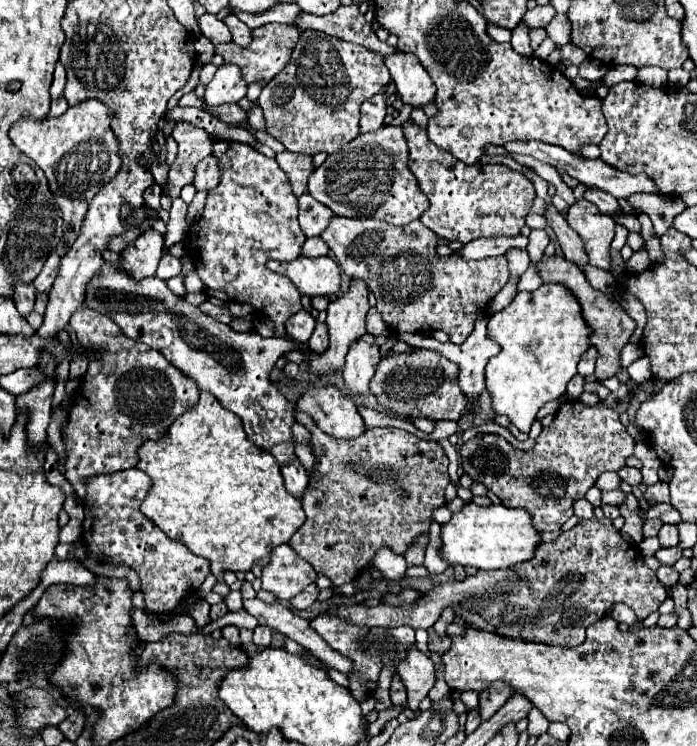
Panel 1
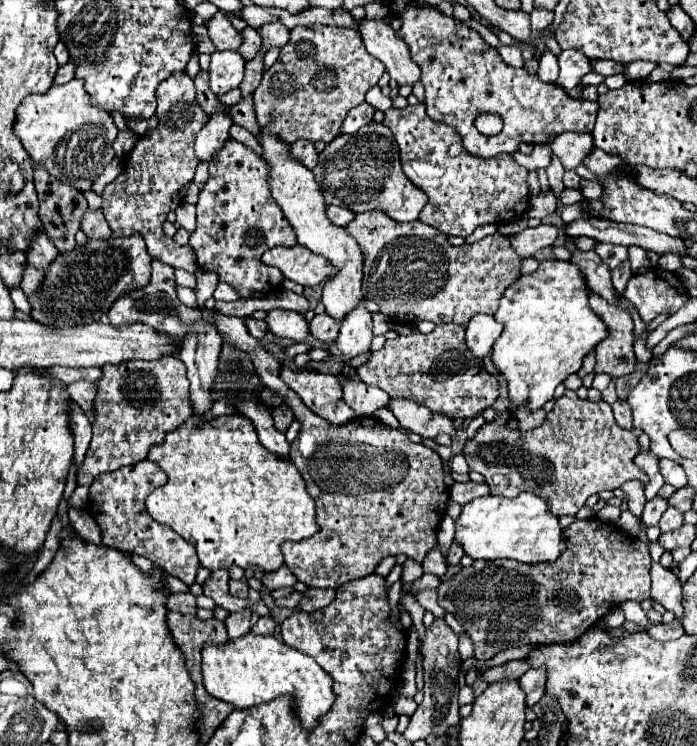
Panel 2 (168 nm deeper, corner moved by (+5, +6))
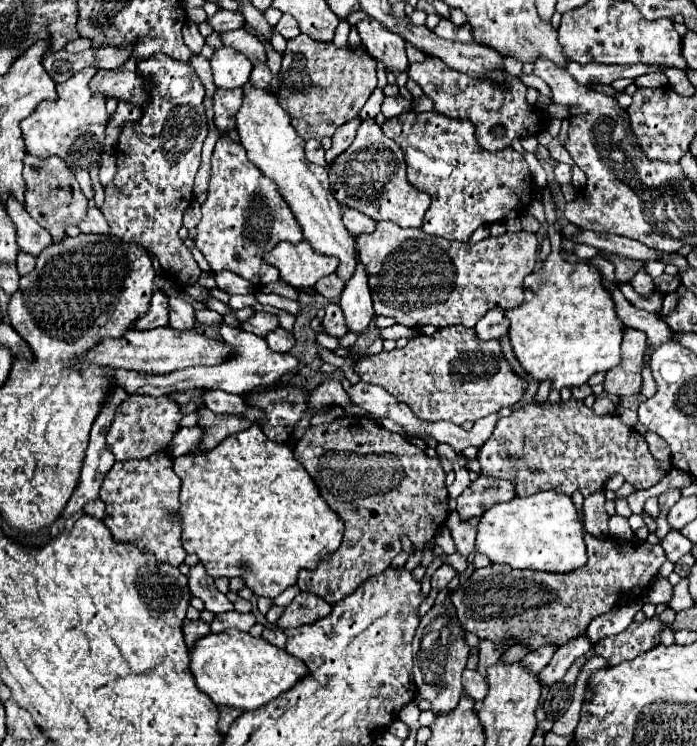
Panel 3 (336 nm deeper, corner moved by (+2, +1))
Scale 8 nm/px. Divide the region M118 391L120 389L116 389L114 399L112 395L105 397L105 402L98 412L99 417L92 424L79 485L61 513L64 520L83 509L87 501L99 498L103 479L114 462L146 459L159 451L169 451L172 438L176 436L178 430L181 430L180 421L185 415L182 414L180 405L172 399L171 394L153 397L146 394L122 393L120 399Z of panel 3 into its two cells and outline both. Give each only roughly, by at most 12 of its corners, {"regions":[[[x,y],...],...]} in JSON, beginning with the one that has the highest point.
{"regions":[[[105,397],[92,424],[79,485],[64,520],[99,498],[115,458],[106,445],[120,399]],[[127,394],[105,435],[115,462],[169,451],[171,394]]]}

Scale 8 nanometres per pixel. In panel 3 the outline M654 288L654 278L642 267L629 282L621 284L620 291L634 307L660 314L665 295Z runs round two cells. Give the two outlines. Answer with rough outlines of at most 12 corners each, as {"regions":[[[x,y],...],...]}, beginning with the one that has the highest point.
{"regions":[[[640,268],[629,282],[638,293],[650,295],[654,278]],[[630,282],[620,291],[634,307],[659,313],[665,295],[653,291],[644,296]]]}

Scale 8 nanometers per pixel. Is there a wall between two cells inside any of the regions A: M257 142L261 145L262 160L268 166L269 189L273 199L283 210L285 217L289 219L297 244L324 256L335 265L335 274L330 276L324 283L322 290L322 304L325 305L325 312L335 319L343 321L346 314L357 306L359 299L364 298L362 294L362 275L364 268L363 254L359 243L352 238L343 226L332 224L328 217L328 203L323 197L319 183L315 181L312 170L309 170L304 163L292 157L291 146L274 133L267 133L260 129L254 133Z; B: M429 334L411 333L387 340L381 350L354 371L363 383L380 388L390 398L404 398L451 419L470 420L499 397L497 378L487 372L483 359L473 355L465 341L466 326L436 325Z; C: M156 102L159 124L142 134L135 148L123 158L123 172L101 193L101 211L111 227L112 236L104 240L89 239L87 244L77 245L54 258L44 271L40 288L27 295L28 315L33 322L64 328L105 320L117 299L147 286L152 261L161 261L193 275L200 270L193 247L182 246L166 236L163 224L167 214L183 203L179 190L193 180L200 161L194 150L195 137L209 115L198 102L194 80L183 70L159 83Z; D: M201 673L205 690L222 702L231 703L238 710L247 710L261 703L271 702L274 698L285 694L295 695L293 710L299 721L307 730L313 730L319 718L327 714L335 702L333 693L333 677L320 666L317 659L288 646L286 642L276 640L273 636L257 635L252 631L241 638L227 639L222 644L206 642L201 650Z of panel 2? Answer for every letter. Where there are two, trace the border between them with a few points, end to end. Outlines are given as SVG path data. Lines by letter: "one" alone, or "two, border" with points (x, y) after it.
A: one
B: one
C: two, border (112, 235), (128, 236), (132, 233), (138, 233), (145, 243), (147, 252), (154, 260)
D: one

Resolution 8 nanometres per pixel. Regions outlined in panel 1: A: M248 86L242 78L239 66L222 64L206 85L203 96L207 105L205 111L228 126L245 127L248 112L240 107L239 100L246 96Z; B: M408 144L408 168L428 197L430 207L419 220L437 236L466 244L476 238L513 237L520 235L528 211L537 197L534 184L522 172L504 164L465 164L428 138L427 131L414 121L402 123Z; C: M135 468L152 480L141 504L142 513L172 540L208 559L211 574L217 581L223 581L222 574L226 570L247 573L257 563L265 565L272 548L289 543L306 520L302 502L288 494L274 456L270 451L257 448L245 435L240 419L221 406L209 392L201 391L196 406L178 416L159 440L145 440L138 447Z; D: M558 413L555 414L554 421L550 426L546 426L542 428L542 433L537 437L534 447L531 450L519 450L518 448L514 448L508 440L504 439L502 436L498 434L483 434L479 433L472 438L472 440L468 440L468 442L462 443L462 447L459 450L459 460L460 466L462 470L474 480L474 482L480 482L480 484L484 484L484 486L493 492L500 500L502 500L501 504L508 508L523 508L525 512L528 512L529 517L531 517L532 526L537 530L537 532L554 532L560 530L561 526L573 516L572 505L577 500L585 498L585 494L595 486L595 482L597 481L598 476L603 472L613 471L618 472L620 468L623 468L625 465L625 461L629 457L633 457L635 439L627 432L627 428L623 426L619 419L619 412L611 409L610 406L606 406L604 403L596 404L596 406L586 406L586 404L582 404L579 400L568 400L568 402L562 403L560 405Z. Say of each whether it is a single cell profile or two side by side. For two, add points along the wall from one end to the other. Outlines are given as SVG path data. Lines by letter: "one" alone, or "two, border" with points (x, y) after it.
A: two, border (238, 103), (226, 102), (207, 106)
B: one
C: one
D: one

